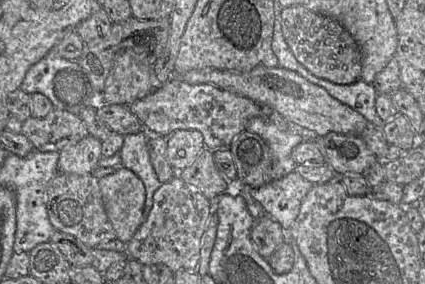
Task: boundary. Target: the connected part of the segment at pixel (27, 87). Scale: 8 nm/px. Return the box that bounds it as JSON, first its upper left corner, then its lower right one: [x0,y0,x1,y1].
[20,49,99,116]

